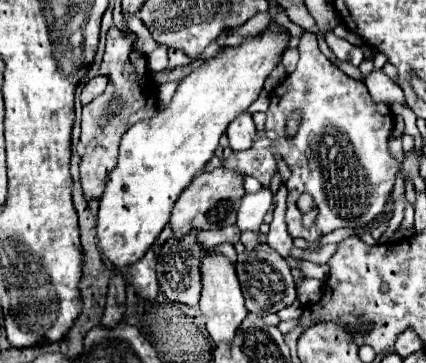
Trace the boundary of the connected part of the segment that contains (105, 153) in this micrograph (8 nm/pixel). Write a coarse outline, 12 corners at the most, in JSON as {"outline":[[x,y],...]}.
{"outline":[[116,26],[84,106],[82,194],[104,194],[120,138],[154,116],[158,84]]}

